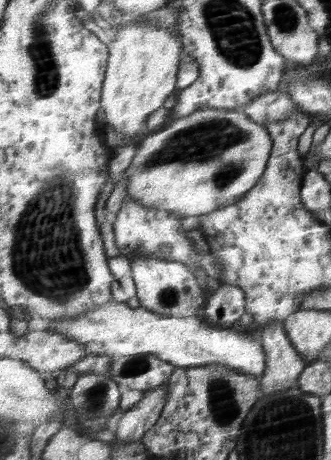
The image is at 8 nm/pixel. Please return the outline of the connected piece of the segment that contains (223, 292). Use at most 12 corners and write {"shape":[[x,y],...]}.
{"shape":[[223,284],[208,300],[210,324],[238,326],[248,308],[246,289]]}

